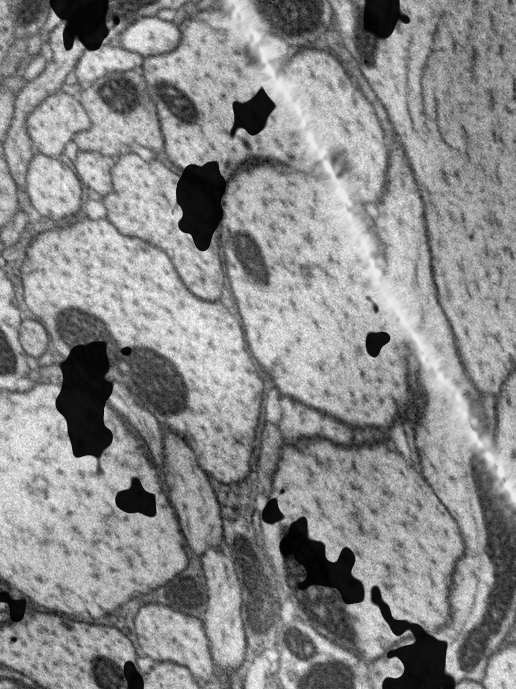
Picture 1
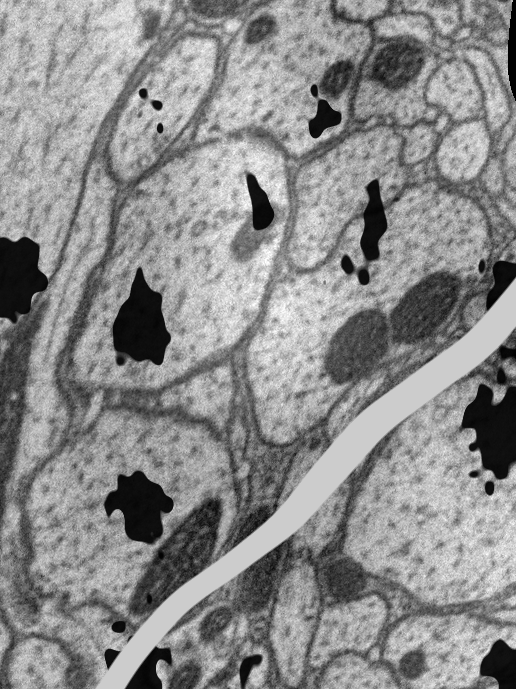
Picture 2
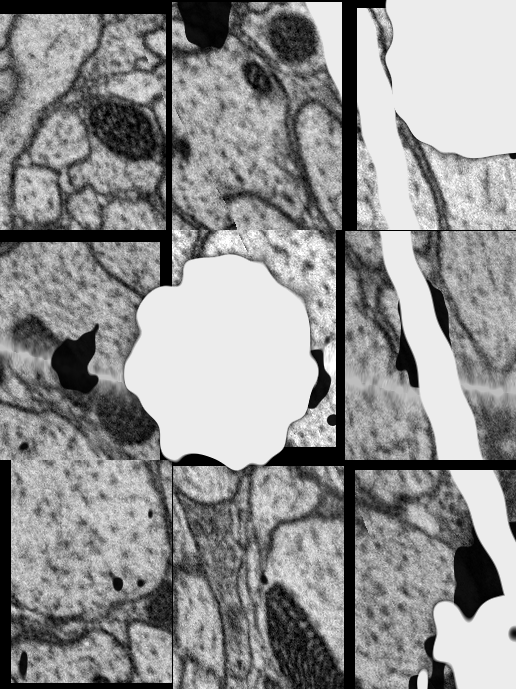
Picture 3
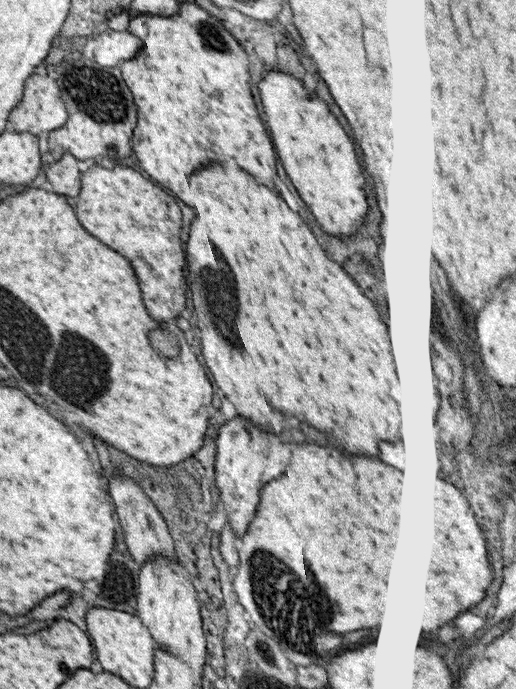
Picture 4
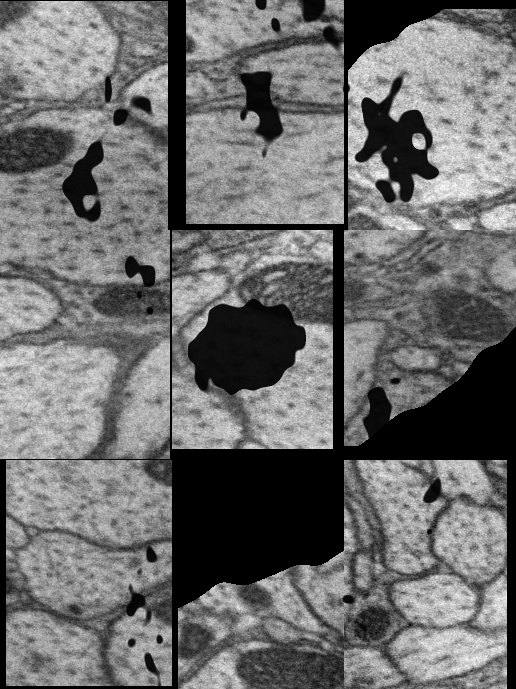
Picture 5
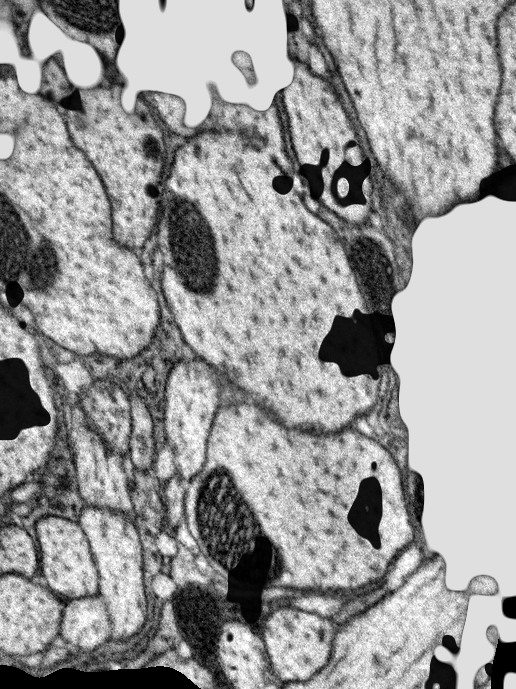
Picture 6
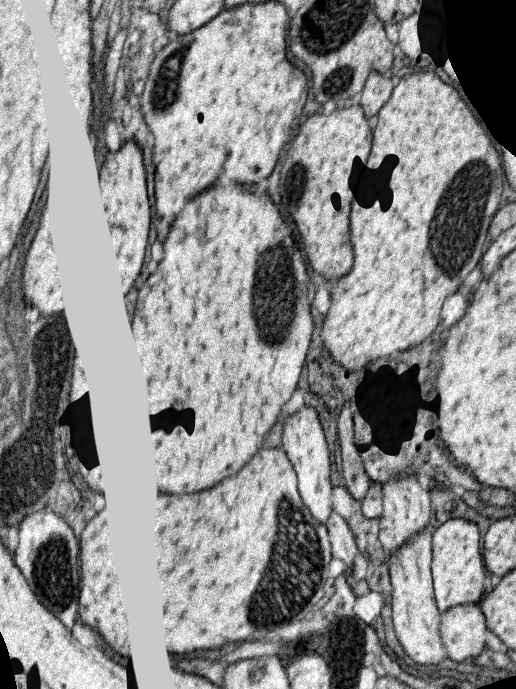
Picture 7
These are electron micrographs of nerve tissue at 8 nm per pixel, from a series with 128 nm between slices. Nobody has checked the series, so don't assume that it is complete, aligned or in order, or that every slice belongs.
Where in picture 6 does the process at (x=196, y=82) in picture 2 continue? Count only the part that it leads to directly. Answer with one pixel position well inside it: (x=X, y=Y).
(x=322, y=137)

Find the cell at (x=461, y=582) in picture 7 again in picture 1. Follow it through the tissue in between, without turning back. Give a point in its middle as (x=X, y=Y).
(x=166, y=636)

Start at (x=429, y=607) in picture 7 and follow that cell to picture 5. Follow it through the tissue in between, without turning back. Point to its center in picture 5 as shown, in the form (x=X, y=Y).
(x=424, y=657)

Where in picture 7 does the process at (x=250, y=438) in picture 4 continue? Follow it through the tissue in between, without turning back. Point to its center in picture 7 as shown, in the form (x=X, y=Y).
(x=302, y=435)

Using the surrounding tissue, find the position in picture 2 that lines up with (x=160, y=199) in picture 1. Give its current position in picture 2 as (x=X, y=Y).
(x=349, y=171)

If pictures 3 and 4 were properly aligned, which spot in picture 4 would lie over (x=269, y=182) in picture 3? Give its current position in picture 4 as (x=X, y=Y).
(x=238, y=139)

